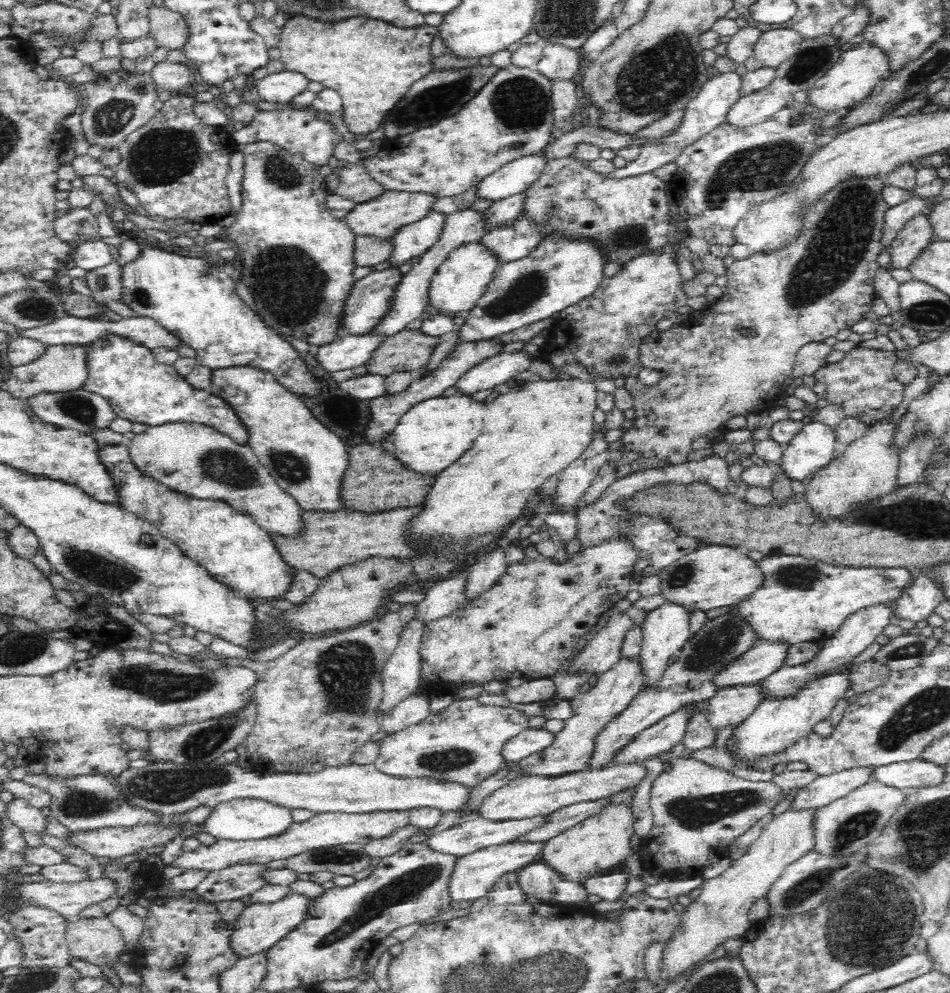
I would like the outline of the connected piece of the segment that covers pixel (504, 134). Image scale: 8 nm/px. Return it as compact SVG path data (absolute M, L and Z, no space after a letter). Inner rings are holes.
M514 64L498 72L478 92L466 108L450 119L443 119L431 128L422 128L410 135L386 138L372 158L362 161L372 178L386 191L428 192L435 196L454 196L478 183L498 170L506 161L534 152L548 144L552 126L556 123L555 105L551 100L551 80L536 68L522 68Z

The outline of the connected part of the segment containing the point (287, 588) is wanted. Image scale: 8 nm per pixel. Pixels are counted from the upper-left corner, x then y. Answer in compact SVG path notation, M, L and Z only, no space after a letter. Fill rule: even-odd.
M124 443L104 446L100 450L100 460L118 487L124 509L153 524L167 540L178 546L186 559L198 564L236 596L250 600L282 599L293 590L297 569L282 557L277 542L252 515L239 513L223 500L198 500L174 492L144 476L130 460Z

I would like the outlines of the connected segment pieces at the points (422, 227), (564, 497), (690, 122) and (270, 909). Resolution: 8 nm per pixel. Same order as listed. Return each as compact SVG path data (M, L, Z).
M432 210L426 218L402 227L391 239L394 250L390 256L391 266L422 256L432 249L443 233L447 215L438 210Z
M596 431L588 448L558 474L556 503L568 507L568 512L574 512L585 490L600 472L600 467L608 460L610 452L608 436Z
M726 72L709 78L709 80L700 88L698 95L686 106L684 123L676 133L670 137L663 138L663 144L656 146L646 146L641 148L640 156L632 162L627 162L624 166L616 167L608 174L601 174L604 180L621 180L626 178L634 178L642 173L652 172L656 168L664 166L669 162L673 162L674 157L681 151L690 146L694 141L709 134L726 121L732 106L736 102L736 91L741 86L743 77L738 72Z
M290 891L276 902L256 902L246 906L237 919L236 932L232 936L232 947L241 957L260 952L262 949L270 950L274 944L286 938L290 932L294 932L294 929L308 918L310 904L312 904L310 896Z

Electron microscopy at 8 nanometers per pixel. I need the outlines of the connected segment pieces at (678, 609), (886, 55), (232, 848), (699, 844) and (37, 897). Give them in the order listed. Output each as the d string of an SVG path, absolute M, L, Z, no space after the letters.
M666 600L664 604L660 604L658 608L650 610L647 614L643 623L644 638L640 652L647 675L645 684L654 684L660 678L661 672L670 664L673 655L678 654L684 643L690 638L690 616L691 611L686 606L670 600Z
M865 38L862 42L851 45L840 56L839 62L833 66L829 74L826 74L825 78L817 82L817 86L808 91L809 100L815 107L828 112L836 108L846 109L860 102L862 98L866 98L876 88L878 81L892 72L893 58L890 57L890 51L882 49L876 41Z
M380 811L366 814L348 814L341 812L316 813L310 821L296 823L278 838L266 840L228 840L218 839L210 846L200 845L190 852L179 851L178 856L167 866L178 868L182 872L205 870L207 873L218 872L238 866L238 864L266 864L272 860L280 860L298 854L303 850L329 847L342 844L365 845L371 840L379 839L409 824L409 811Z
M666 749L665 752L667 757L662 772L652 780L649 803L654 822L648 836L635 844L644 870L660 877L694 877L700 875L703 866L728 857L728 846L774 808L782 789L773 781L742 779L718 766L696 760L686 752L676 753L674 749Z
M105 875L78 884L46 880L18 886L18 893L22 893L24 899L32 899L38 905L48 905L50 909L64 915L68 922L78 920L78 914L84 908L110 900L118 892L120 886L116 884L116 880Z

